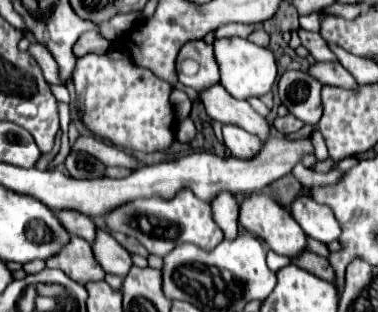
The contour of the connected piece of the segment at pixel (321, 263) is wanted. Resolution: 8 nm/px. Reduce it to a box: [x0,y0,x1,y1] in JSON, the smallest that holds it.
[296,250,334,282]

